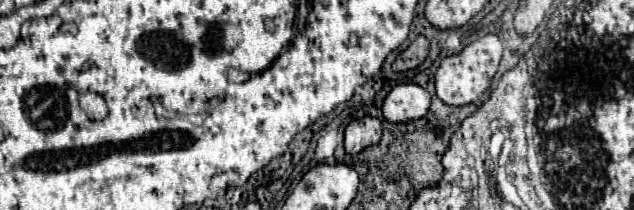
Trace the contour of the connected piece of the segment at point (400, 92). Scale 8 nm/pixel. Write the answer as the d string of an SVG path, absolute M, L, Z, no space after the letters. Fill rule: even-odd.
M400 84L386 96L382 112L392 124L424 118L430 108L430 94L418 84Z

